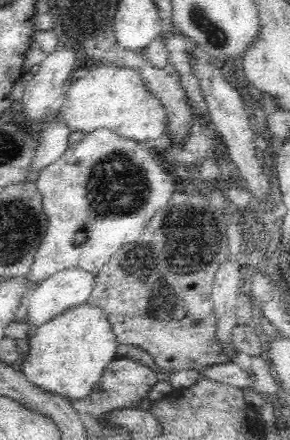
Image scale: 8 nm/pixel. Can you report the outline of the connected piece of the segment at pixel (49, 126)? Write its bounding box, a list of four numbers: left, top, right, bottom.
[32,114,70,172]

